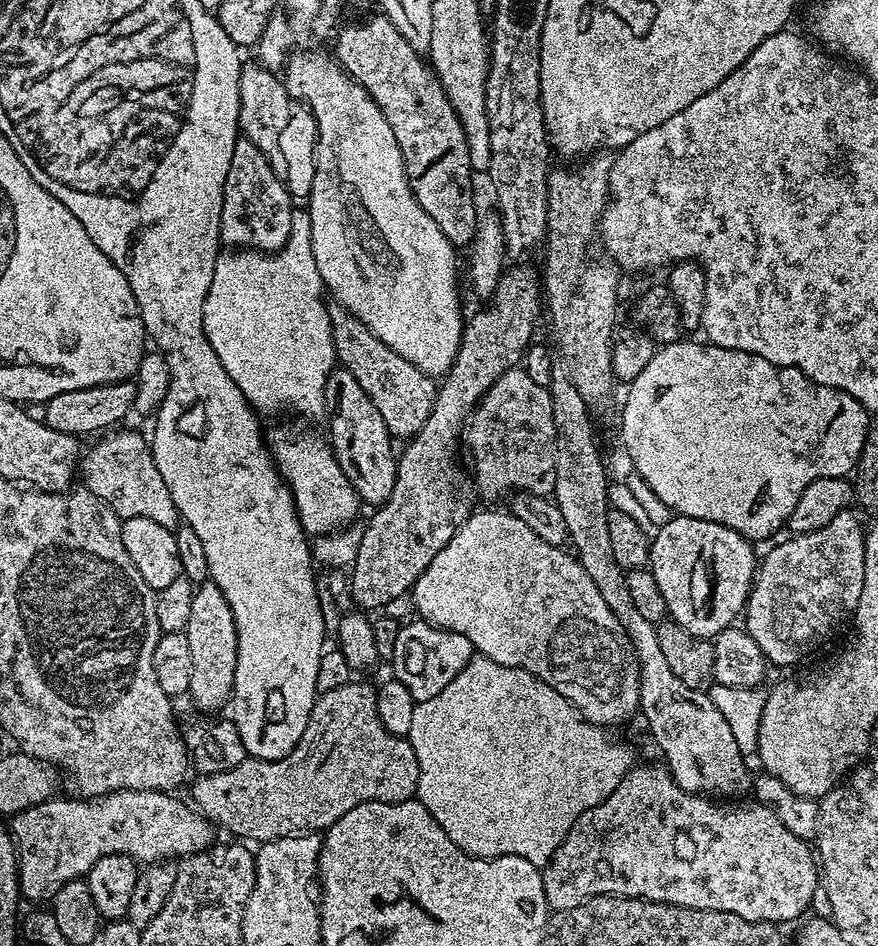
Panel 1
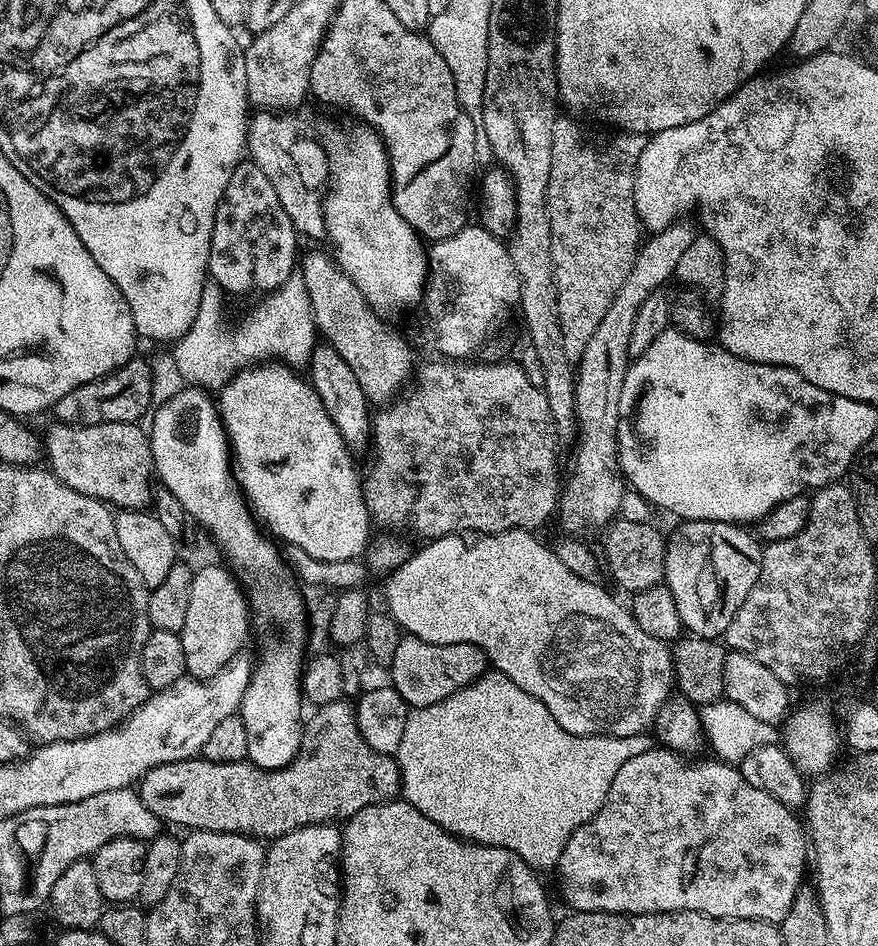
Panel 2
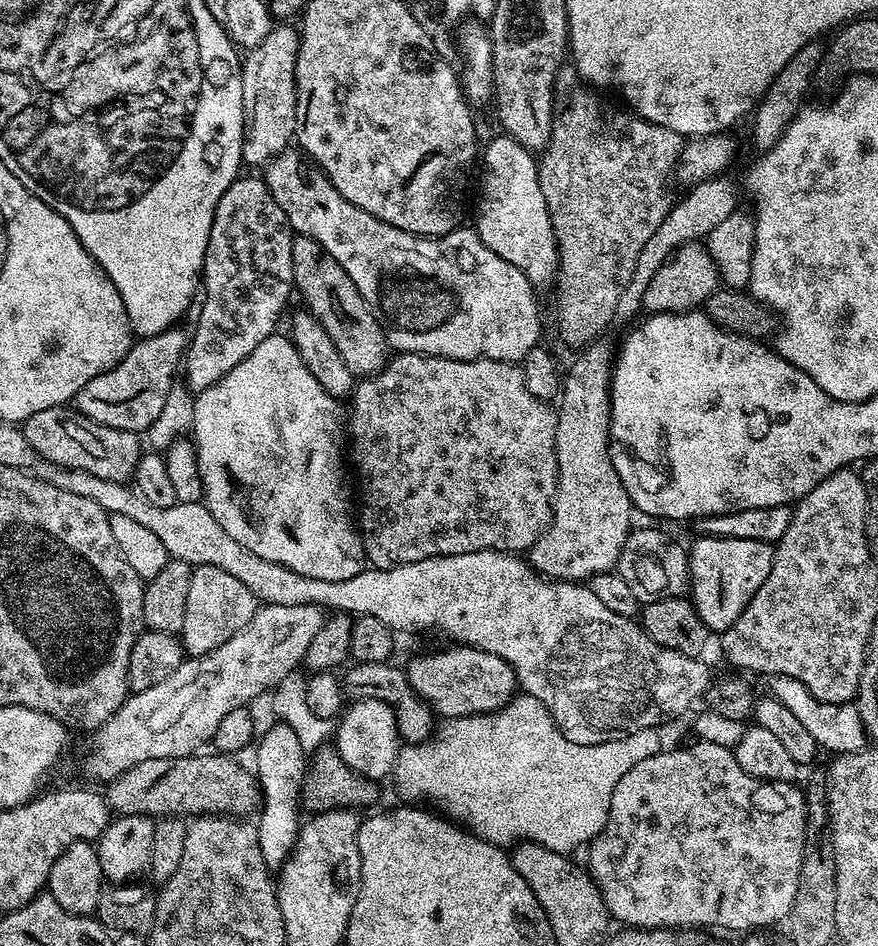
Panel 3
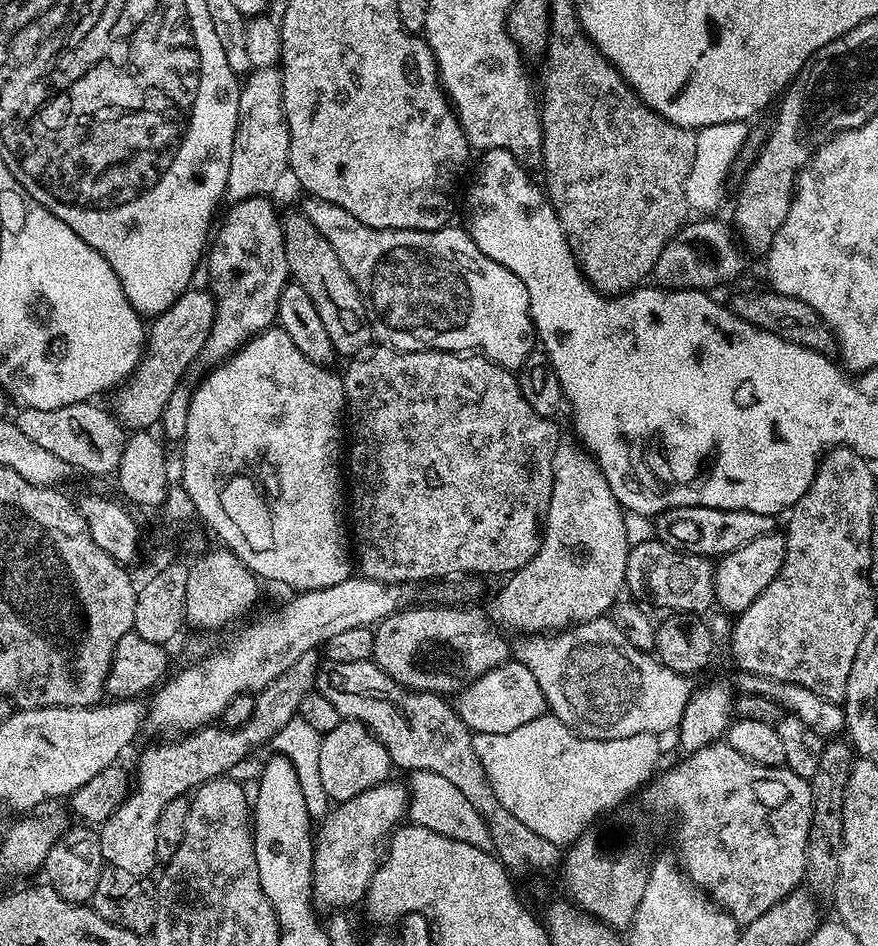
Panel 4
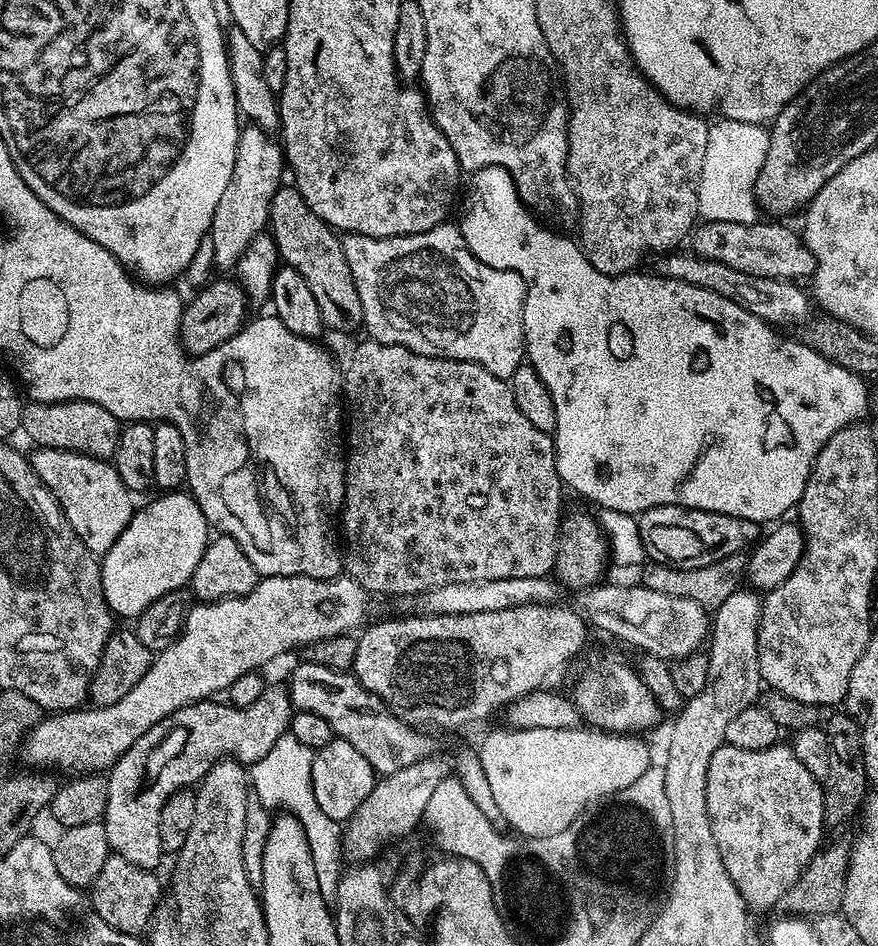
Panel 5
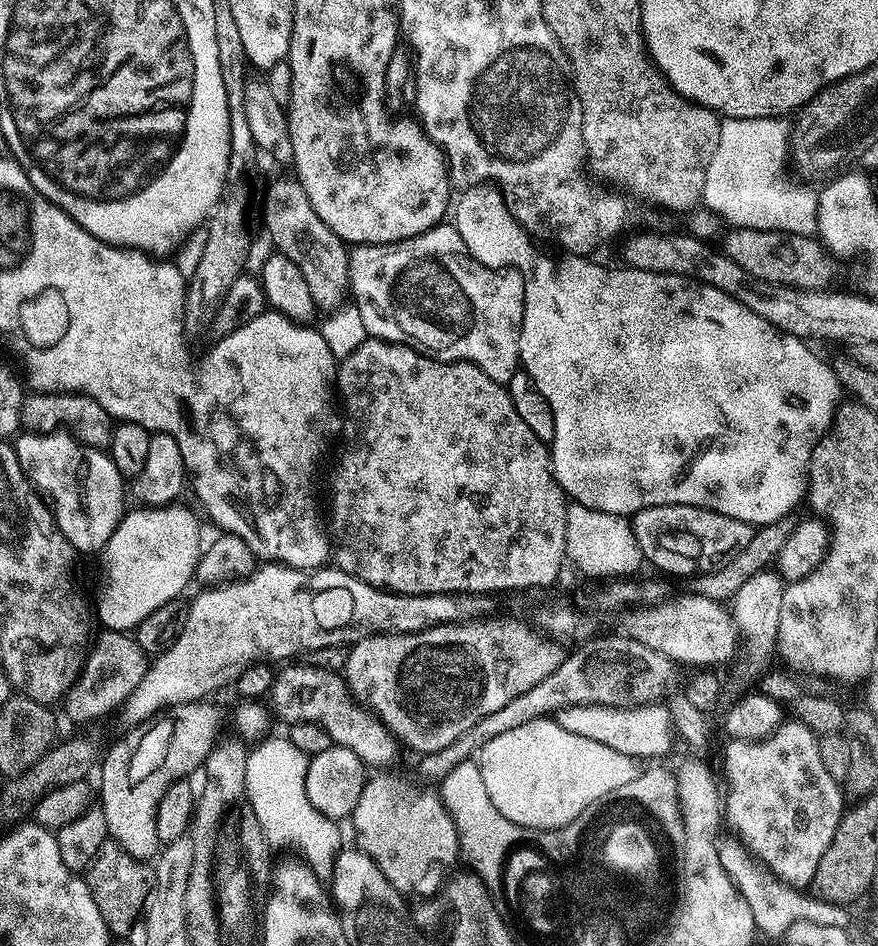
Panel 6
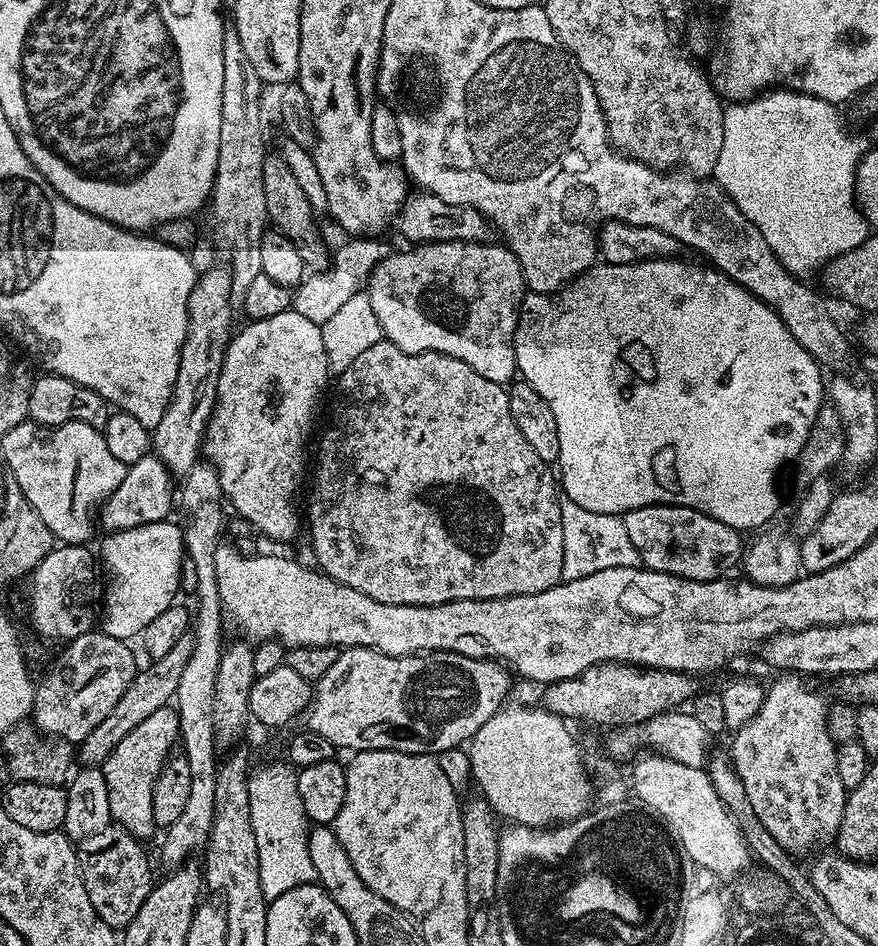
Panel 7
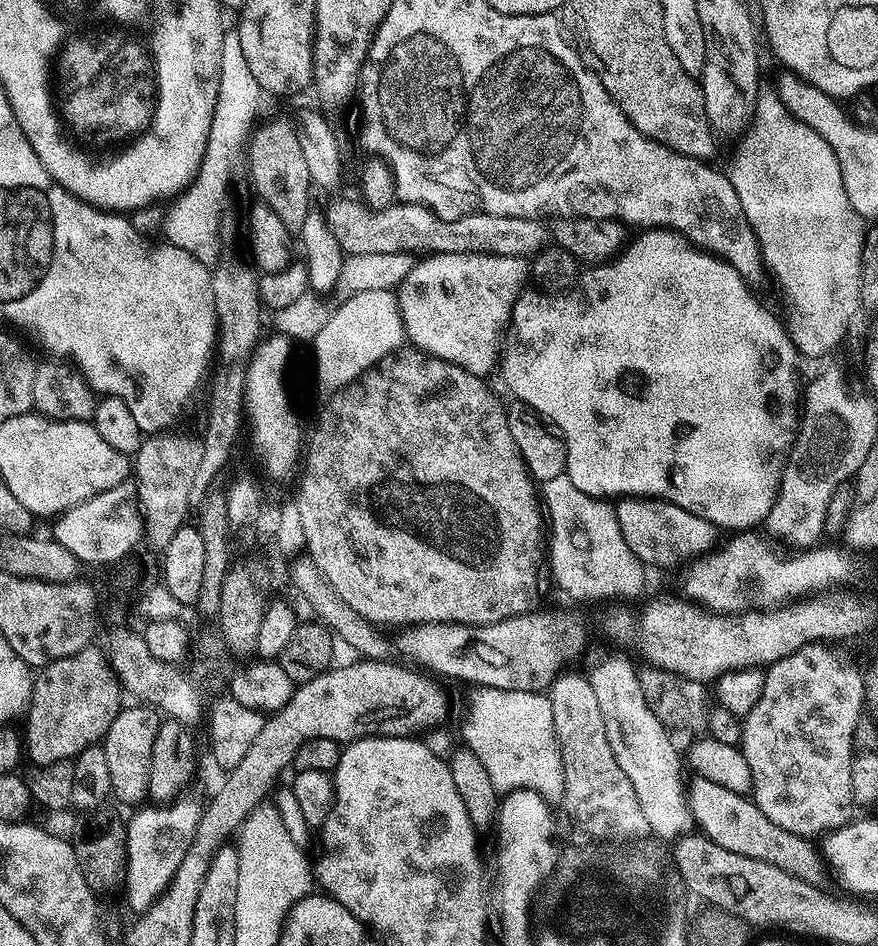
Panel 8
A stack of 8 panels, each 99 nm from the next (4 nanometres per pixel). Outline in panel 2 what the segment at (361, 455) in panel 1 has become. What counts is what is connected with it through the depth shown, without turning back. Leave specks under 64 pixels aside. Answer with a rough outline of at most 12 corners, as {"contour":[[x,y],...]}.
{"contour":[[317,343],[306,368],[349,452],[367,453],[374,412],[342,354]]}

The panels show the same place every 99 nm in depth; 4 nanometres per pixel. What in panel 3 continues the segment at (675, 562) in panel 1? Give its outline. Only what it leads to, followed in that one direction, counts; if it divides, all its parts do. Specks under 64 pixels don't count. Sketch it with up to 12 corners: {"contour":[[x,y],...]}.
{"contour":[[701,535],[690,599],[723,634],[770,574],[773,545]]}

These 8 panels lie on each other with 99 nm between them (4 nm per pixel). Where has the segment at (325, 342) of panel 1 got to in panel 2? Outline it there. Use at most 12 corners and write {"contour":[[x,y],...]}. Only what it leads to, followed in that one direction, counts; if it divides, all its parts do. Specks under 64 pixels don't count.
{"contour":[[293,274],[233,332],[219,284],[172,356],[185,385],[219,390],[257,362],[307,365],[318,343]]}

